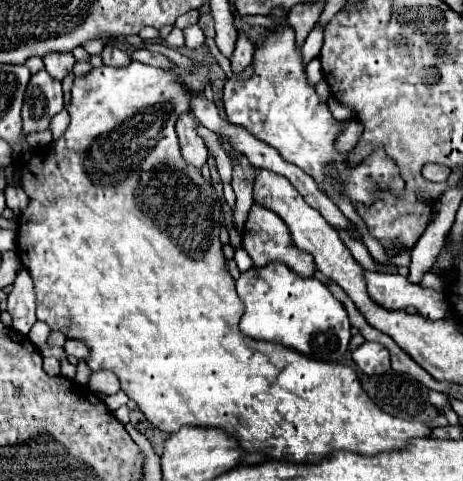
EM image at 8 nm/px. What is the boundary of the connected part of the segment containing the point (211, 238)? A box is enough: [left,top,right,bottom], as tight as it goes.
[18,60,432,464]

